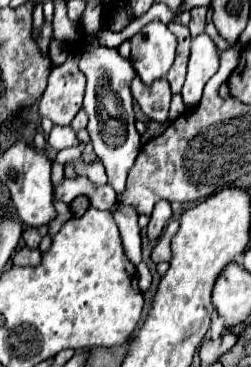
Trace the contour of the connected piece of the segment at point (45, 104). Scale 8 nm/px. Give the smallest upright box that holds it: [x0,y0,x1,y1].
[40,53,86,125]

